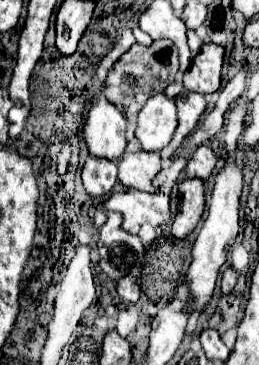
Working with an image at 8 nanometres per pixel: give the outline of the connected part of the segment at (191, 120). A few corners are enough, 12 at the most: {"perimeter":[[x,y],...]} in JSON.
{"perimeter":[[182,91],[178,107],[178,129],[164,149],[172,155],[184,137],[198,125],[206,109],[206,97]]}

